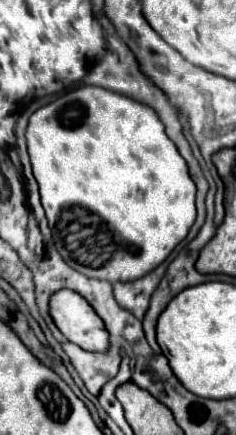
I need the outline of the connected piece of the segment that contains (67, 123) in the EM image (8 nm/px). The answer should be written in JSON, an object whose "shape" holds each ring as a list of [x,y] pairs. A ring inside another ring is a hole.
{"shape":[[[78,87],[62,97],[58,97],[56,101],[40,107],[36,113],[32,113],[30,121],[28,121],[28,129],[26,129],[26,141],[28,141],[28,153],[30,153],[30,161],[32,161],[32,169],[34,169],[34,177],[40,185],[40,197],[42,197],[42,205],[46,209],[46,217],[50,221],[50,229],[54,231],[54,243],[58,253],[62,255],[62,259],[76,271],[80,271],[86,277],[92,279],[102,279],[108,283],[126,283],[126,281],[134,281],[140,279],[142,275],[150,273],[152,269],[156,269],[160,263],[164,263],[164,259],[174,251],[174,247],[186,239],[190,227],[196,221],[196,185],[192,181],[192,177],[188,175],[188,167],[186,161],[182,159],[182,155],[178,155],[178,149],[174,147],[174,143],[170,141],[170,137],[166,135],[162,121],[158,117],[158,113],[154,109],[150,109],[144,103],[138,103],[136,99],[130,99],[126,95],[102,89],[102,87]]]}

